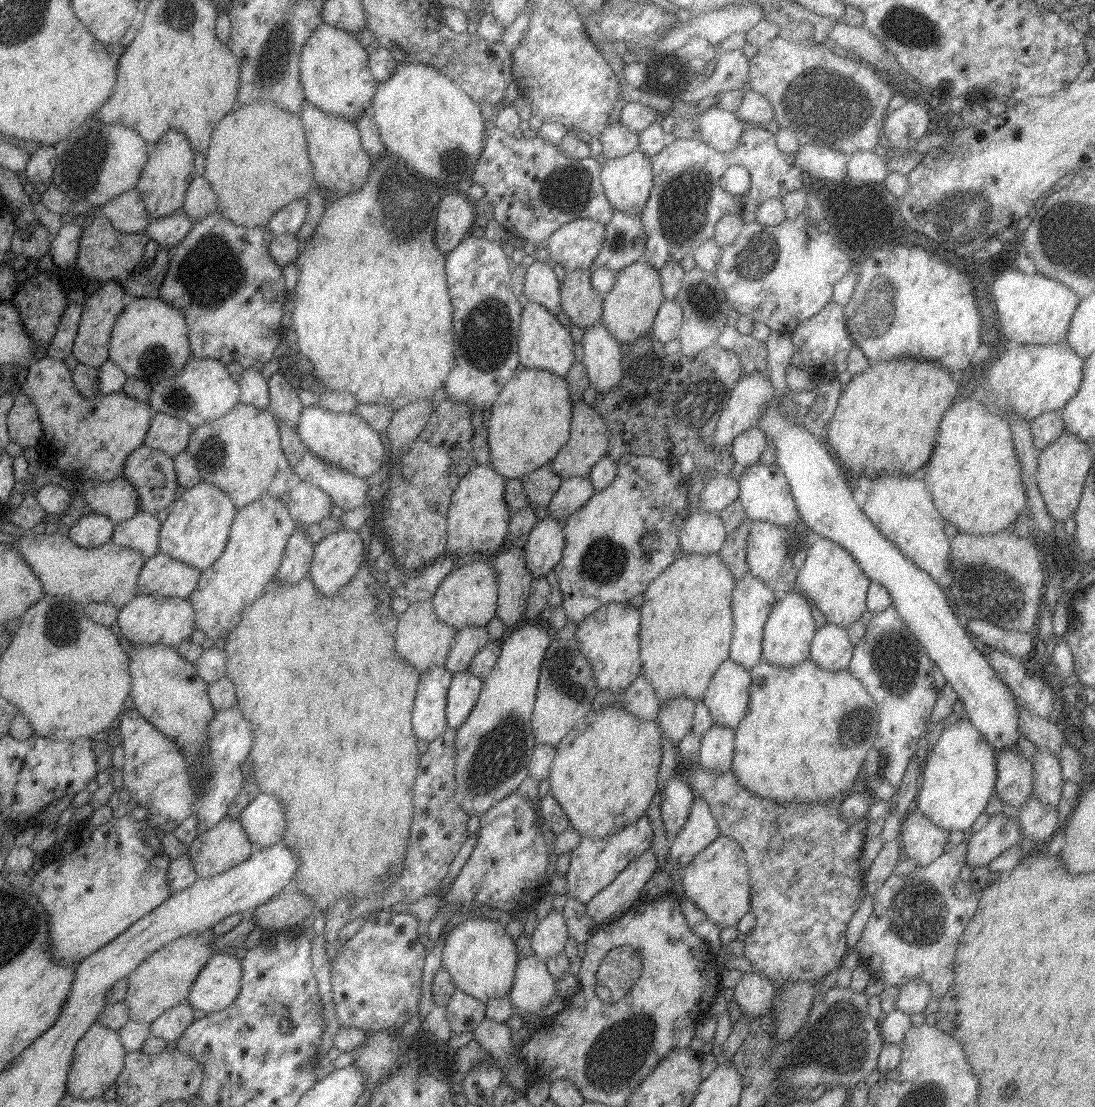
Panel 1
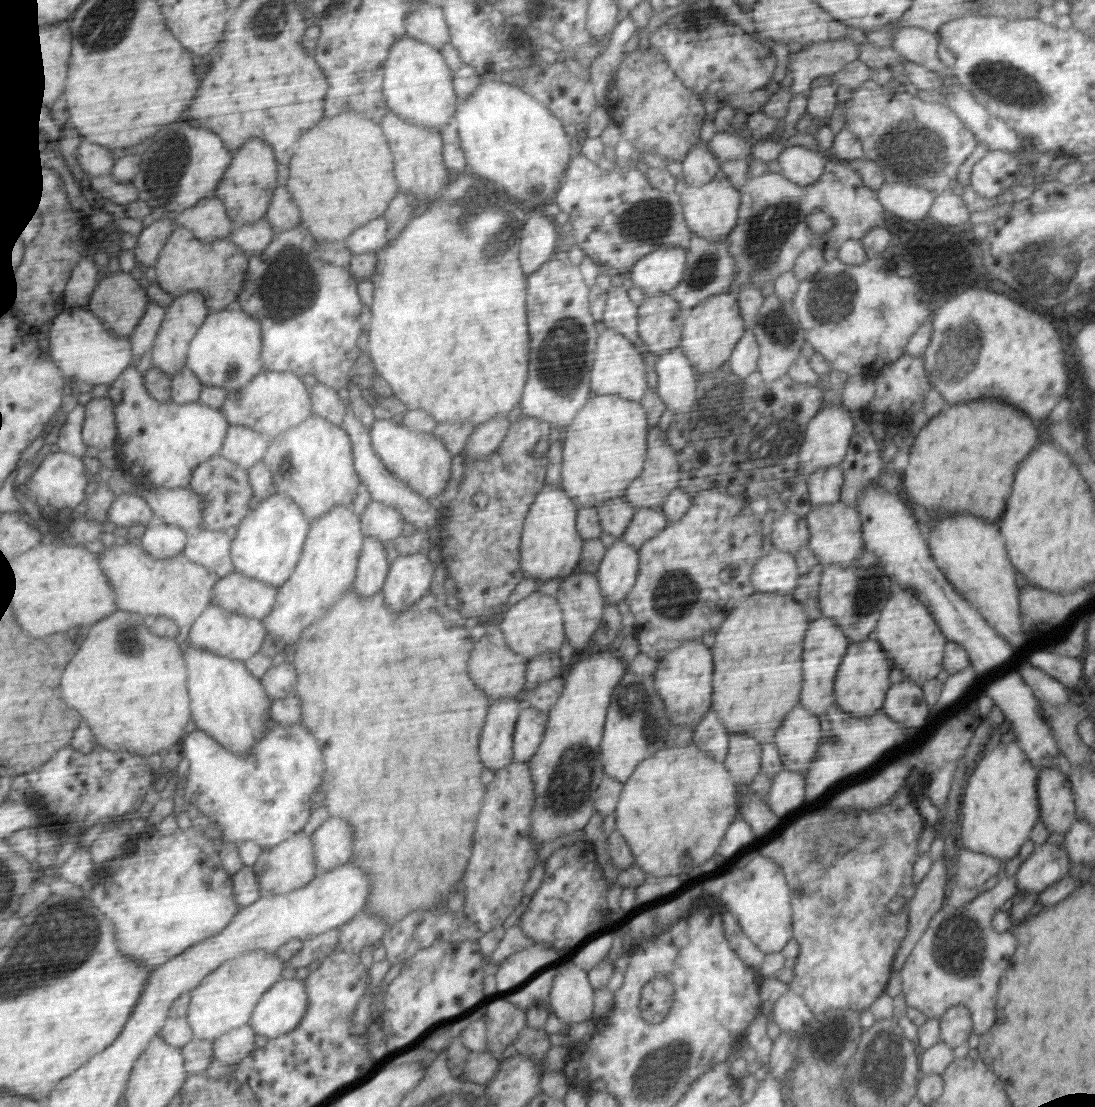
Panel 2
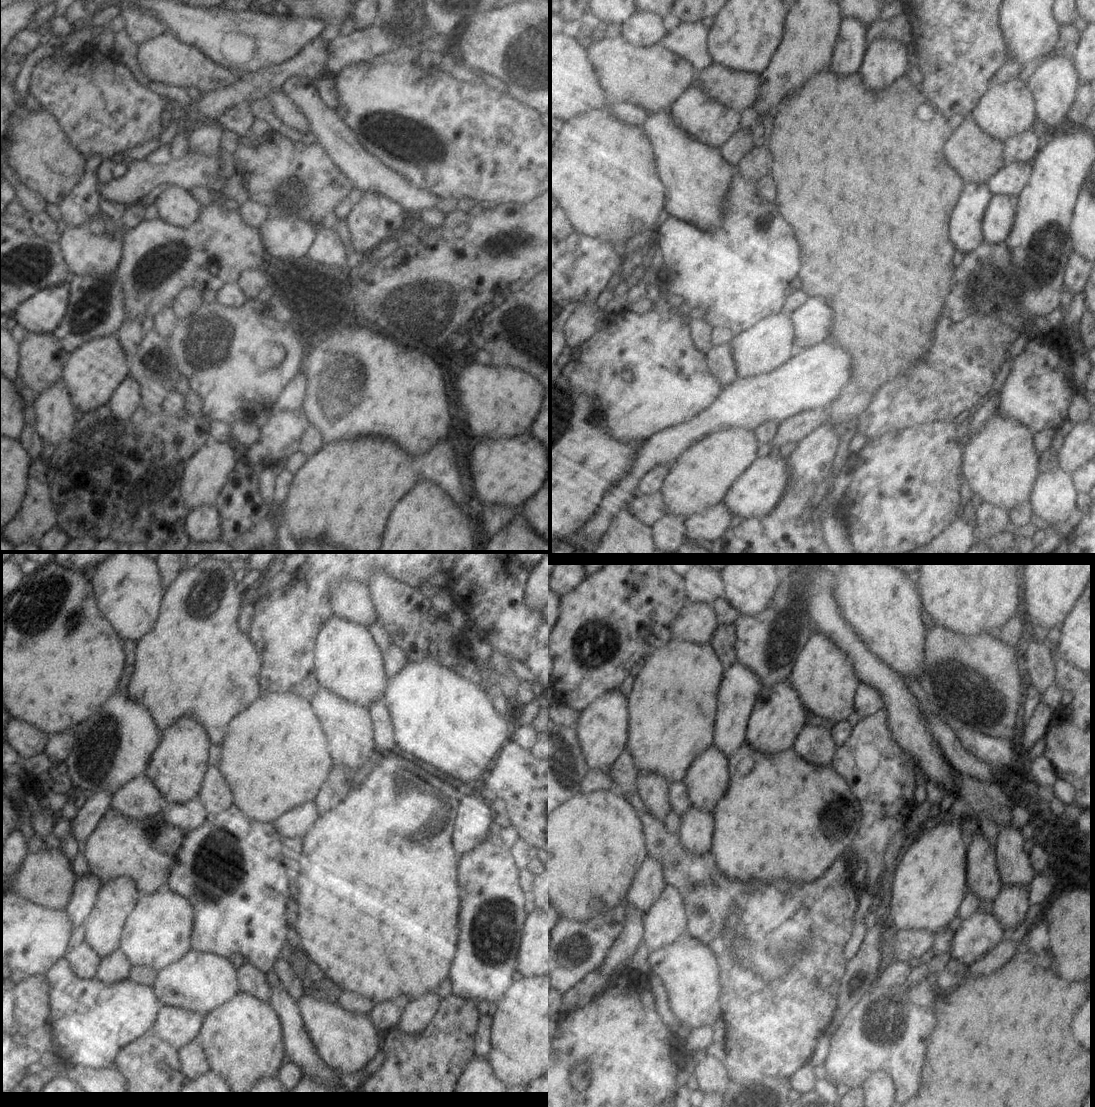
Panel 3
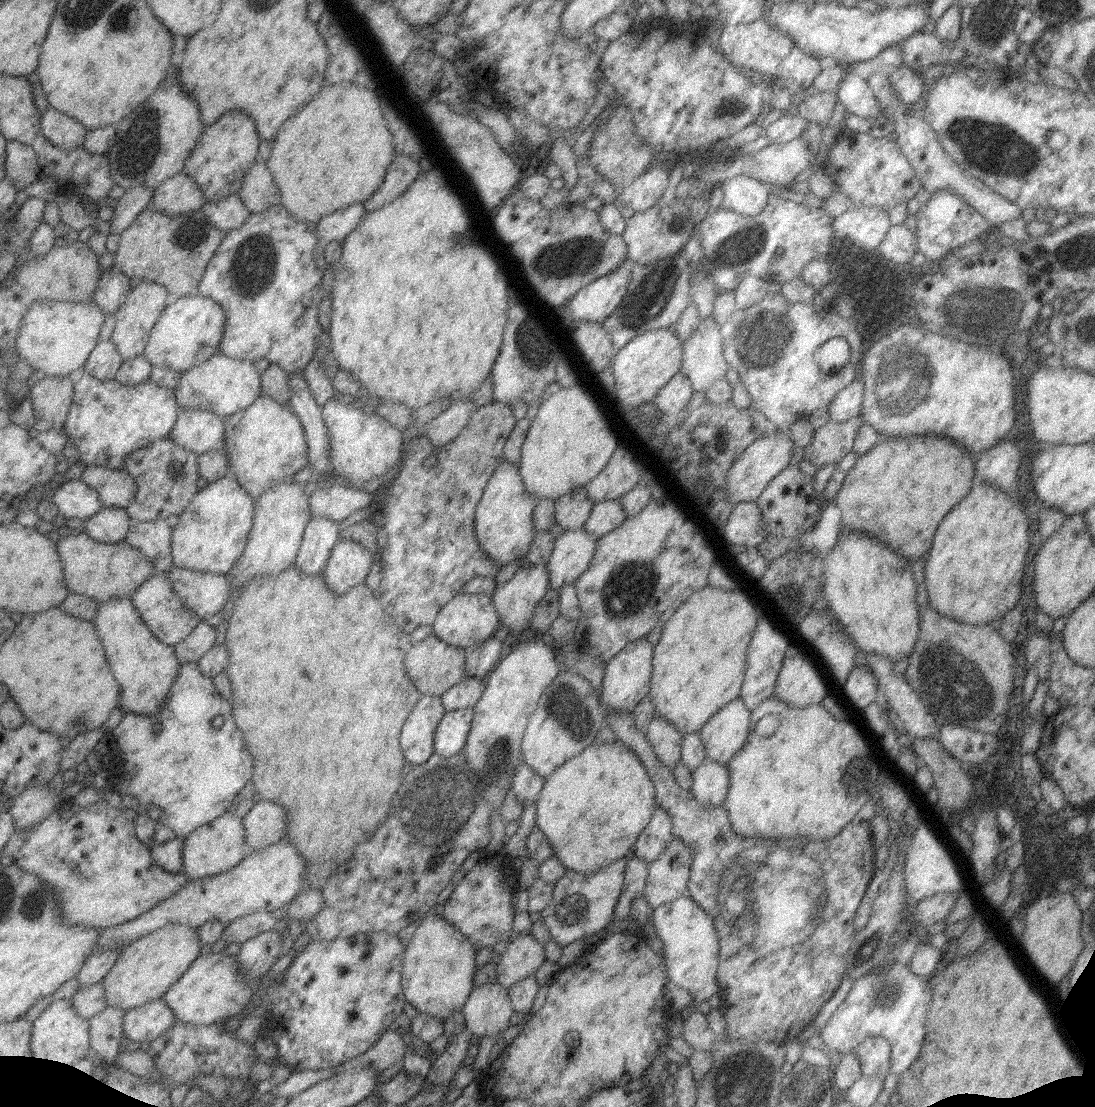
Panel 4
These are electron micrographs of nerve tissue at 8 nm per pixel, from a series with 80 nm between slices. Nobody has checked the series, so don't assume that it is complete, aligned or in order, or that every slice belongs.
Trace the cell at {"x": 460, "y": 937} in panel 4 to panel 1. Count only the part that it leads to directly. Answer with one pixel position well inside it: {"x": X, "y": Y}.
{"x": 479, "y": 954}

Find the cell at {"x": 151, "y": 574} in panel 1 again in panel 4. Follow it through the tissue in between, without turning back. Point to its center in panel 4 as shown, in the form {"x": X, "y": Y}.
{"x": 204, "y": 593}

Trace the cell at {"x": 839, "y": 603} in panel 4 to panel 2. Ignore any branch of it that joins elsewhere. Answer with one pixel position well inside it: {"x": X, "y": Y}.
{"x": 973, "y": 557}

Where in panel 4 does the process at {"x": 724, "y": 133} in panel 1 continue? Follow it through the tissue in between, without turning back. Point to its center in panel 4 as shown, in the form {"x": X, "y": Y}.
{"x": 745, "y": 197}

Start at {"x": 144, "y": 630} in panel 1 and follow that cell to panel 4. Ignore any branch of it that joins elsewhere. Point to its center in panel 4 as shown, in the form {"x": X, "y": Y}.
{"x": 159, "y": 608}

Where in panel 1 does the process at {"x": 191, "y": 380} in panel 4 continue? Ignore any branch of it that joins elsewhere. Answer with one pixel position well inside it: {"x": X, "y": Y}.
{"x": 202, "y": 392}

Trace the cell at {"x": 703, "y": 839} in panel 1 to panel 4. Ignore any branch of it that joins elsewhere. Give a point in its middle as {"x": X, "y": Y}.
{"x": 668, "y": 877}

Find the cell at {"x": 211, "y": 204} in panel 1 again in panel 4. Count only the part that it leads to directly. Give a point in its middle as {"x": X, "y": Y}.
{"x": 257, "y": 190}

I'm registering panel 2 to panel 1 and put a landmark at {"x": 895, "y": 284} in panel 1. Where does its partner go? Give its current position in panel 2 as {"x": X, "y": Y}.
{"x": 977, "y": 333}

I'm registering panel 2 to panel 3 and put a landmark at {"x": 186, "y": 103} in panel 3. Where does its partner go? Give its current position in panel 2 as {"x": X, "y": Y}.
{"x": 801, "y": 57}

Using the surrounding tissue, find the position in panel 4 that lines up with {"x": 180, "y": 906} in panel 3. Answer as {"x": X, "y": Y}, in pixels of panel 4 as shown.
{"x": 212, "y": 312}

